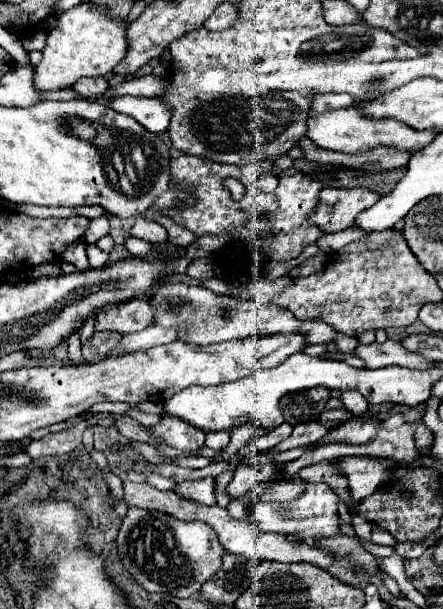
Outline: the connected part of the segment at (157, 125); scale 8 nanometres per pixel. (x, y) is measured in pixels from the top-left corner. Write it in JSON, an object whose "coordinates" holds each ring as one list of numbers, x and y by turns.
{"coordinates":[[125,95,125,97,107,99,107,105,111,109,115,109,117,113,131,115,135,121,139,121,151,133,163,133,169,127,171,111,163,101,159,101,155,97]]}

